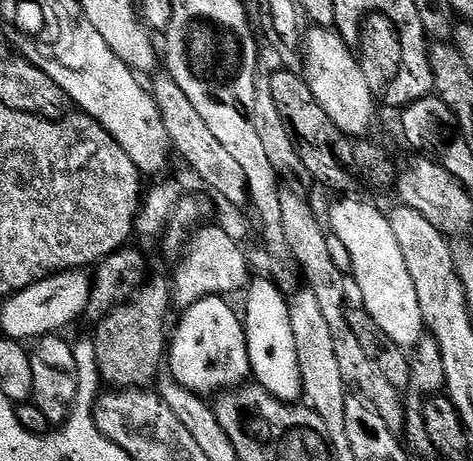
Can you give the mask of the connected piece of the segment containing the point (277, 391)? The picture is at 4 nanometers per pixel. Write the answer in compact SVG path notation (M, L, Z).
M269 276L251 280L248 285L250 294L246 297L246 342L248 343L248 359L253 380L281 401L297 402L302 397L302 380L300 379L300 363L296 359L296 339L292 339L292 323L287 294L283 293Z

